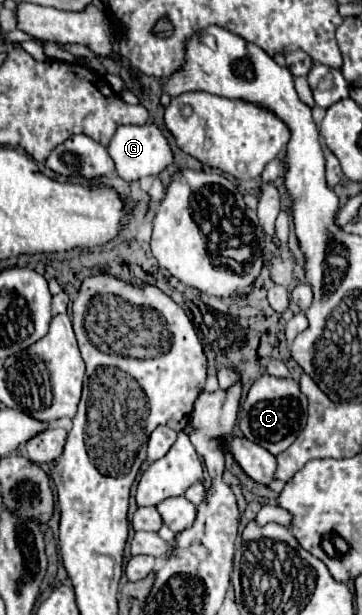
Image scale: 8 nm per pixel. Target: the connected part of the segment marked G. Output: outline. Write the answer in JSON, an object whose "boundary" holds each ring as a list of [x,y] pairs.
{"boundary":[[[155,124],[119,126],[107,146],[107,152],[113,158],[115,170],[123,180],[139,180],[143,176],[157,176],[169,164],[173,164],[173,154],[167,144],[167,138],[163,136],[163,132]]]}

